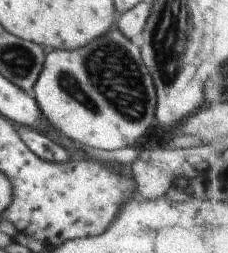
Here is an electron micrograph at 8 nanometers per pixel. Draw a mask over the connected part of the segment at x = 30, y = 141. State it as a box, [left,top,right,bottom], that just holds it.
[16,124,76,164]

